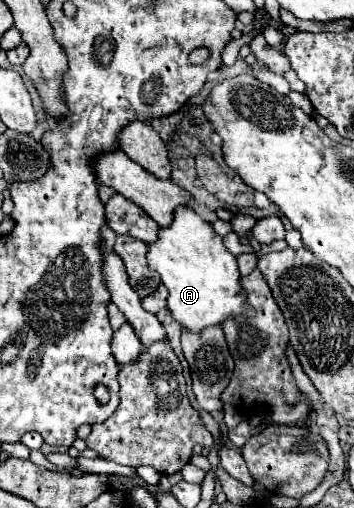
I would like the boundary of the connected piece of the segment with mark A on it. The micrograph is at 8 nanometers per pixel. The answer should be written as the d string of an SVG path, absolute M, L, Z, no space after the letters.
M179 205L173 213L173 225L171 227L161 227L157 233L157 241L147 245L147 265L159 273L163 285L169 291L167 307L171 315L175 317L177 323L191 331L203 331L209 325L223 323L231 315L245 313L245 299L237 297L241 293L241 283L239 283L239 269L237 269L237 257L233 257L227 247L223 245L223 239L215 233L211 223L207 223L201 215L195 213L193 207Z

